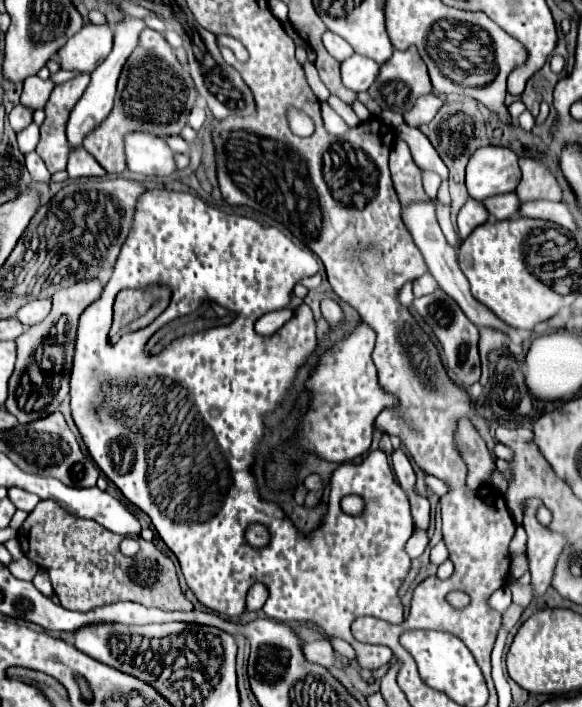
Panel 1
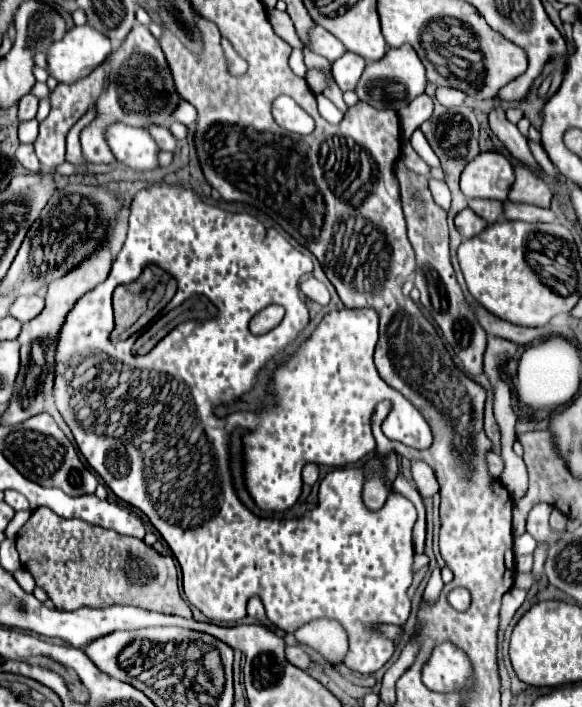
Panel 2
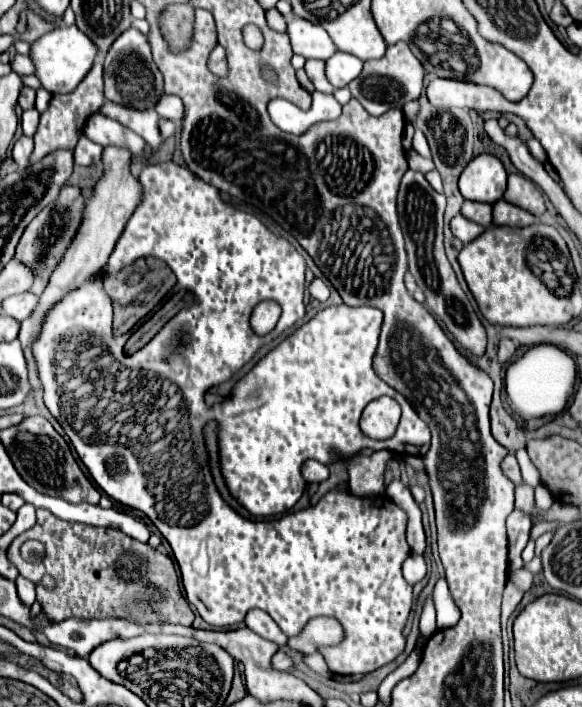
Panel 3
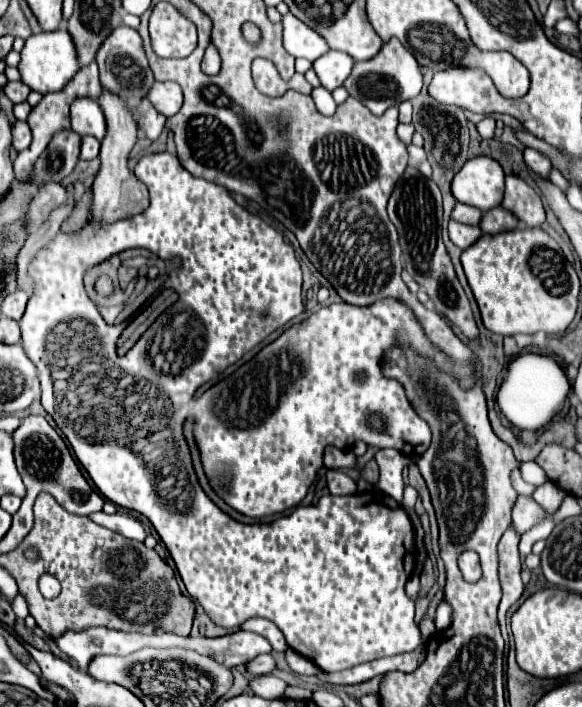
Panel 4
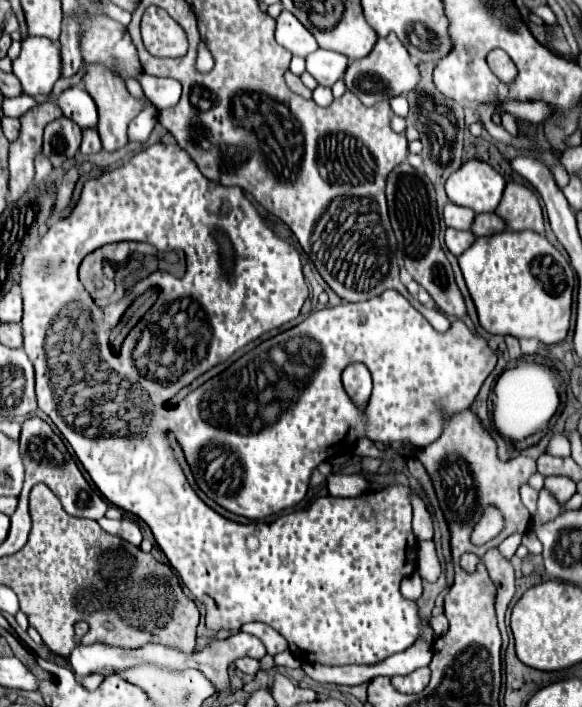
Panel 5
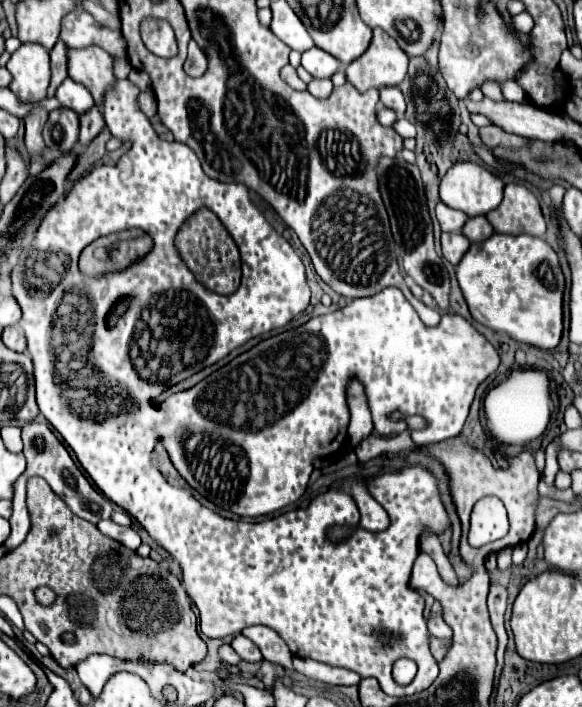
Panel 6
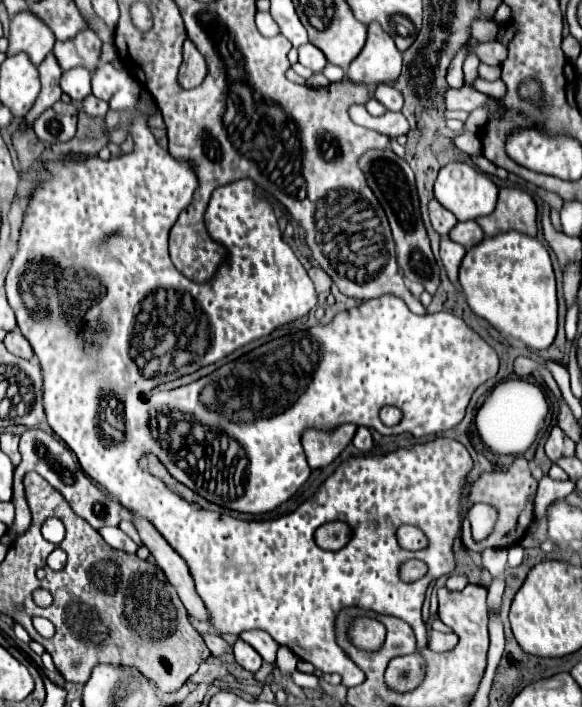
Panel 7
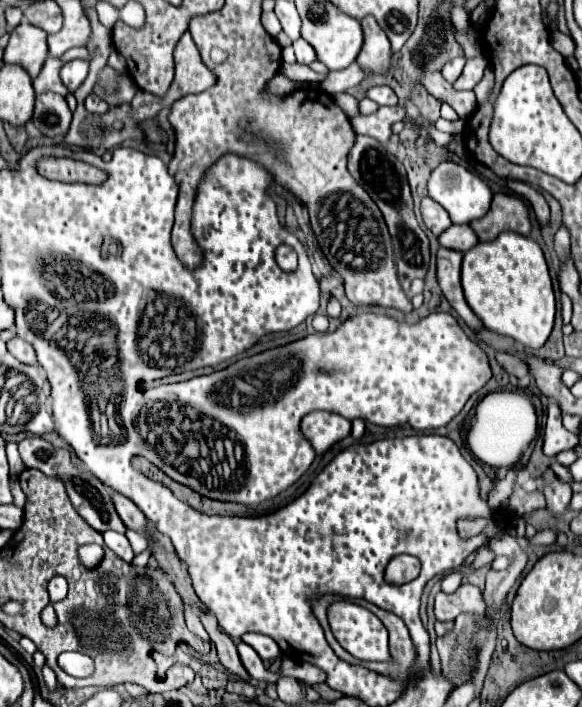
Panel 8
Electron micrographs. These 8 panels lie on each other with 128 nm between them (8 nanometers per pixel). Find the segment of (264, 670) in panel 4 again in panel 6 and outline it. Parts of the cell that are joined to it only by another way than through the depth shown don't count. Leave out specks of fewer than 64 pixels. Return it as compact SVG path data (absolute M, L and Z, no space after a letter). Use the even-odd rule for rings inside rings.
M222 644L220 648L218 648L218 656L222 658L222 662L226 662L226 664L238 664L242 658L232 650L232 646L230 644Z

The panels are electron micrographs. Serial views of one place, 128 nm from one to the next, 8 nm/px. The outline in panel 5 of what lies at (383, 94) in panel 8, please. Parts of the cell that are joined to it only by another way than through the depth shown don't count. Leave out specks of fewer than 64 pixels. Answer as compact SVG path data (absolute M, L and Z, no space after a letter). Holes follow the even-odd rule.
M394 96L392 100L390 100L390 108L392 108L392 112L394 114L398 114L398 116L406 116L408 114L408 100L406 100L406 96Z

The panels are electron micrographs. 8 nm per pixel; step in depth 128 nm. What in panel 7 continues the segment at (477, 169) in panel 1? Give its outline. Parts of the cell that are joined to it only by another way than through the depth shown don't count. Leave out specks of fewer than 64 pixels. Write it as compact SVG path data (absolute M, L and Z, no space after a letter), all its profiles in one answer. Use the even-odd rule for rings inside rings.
M450 162L438 172L438 178L434 182L434 196L446 210L458 216L458 222L466 222L478 216L486 216L494 210L498 200L498 188L484 172L476 170L474 166L462 162Z

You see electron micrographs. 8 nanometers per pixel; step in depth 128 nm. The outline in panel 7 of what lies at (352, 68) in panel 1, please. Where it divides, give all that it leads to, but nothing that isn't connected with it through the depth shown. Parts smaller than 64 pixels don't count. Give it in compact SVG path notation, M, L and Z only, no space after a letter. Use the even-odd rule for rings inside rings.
M304 44L298 48L298 62L314 72L320 72L326 66L326 56L312 44Z

